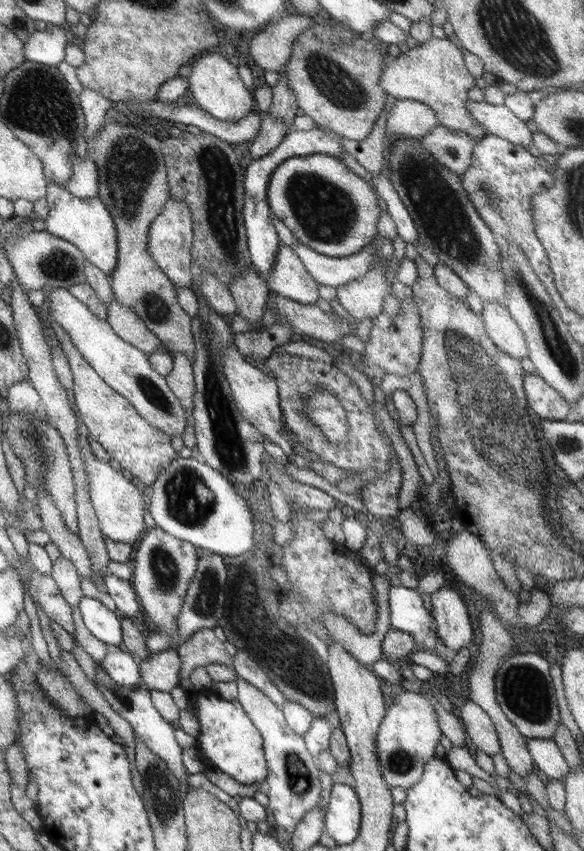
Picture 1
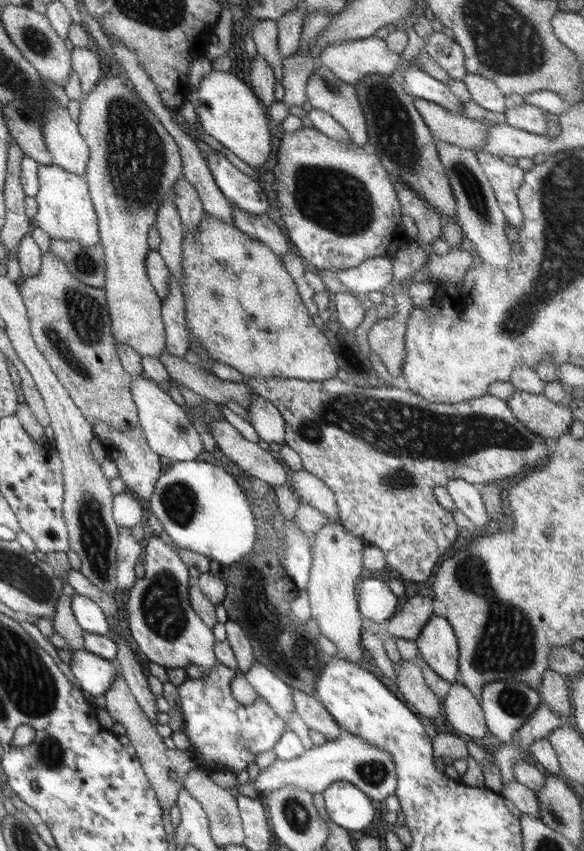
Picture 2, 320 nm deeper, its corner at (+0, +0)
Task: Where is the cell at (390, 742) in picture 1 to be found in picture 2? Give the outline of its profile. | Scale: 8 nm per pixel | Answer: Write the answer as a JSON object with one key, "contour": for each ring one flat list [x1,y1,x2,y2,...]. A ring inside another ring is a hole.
{"contour":[[340,729,338,737,313,745,297,758,292,758,289,761,275,759,266,767,265,770,259,771,257,778,252,782,253,788,259,796,288,784,312,795,315,792,322,793,331,782,341,780,356,786,371,800,383,801,387,796,394,794,397,783,395,767,388,752,367,744,358,736,353,736,343,729]]}

